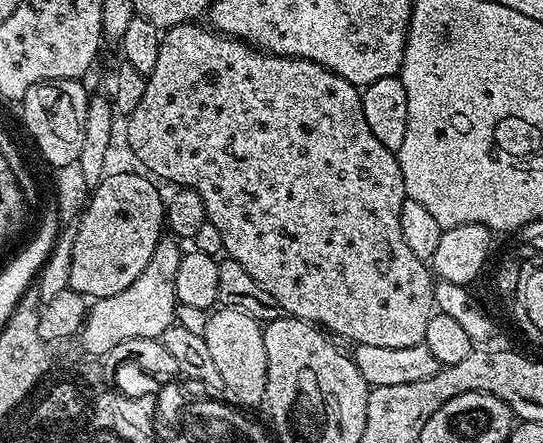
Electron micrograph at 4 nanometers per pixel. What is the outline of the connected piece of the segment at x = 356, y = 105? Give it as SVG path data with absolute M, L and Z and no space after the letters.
M186 23L164 30L155 71L147 74L143 99L139 99L139 107L135 107L126 120L129 122L125 125L125 137L129 140L130 151L150 169L148 172L154 178L174 181L174 186L193 189L200 195L205 219L215 223L223 239L224 252L232 260L243 263L247 275L251 275L251 279L255 279L255 283L259 283L259 287L279 303L282 314L320 327L334 338L346 337L353 345L415 347L422 344L427 335L427 323L435 312L435 277L426 262L411 255L407 242L403 240L403 230L399 227L399 210L406 198L403 171L397 162L396 152L383 147L383 143L371 135L371 127L367 127L367 118L363 116L362 90L319 63L298 57L274 57L272 53L262 53L244 41L226 37L202 25Z

